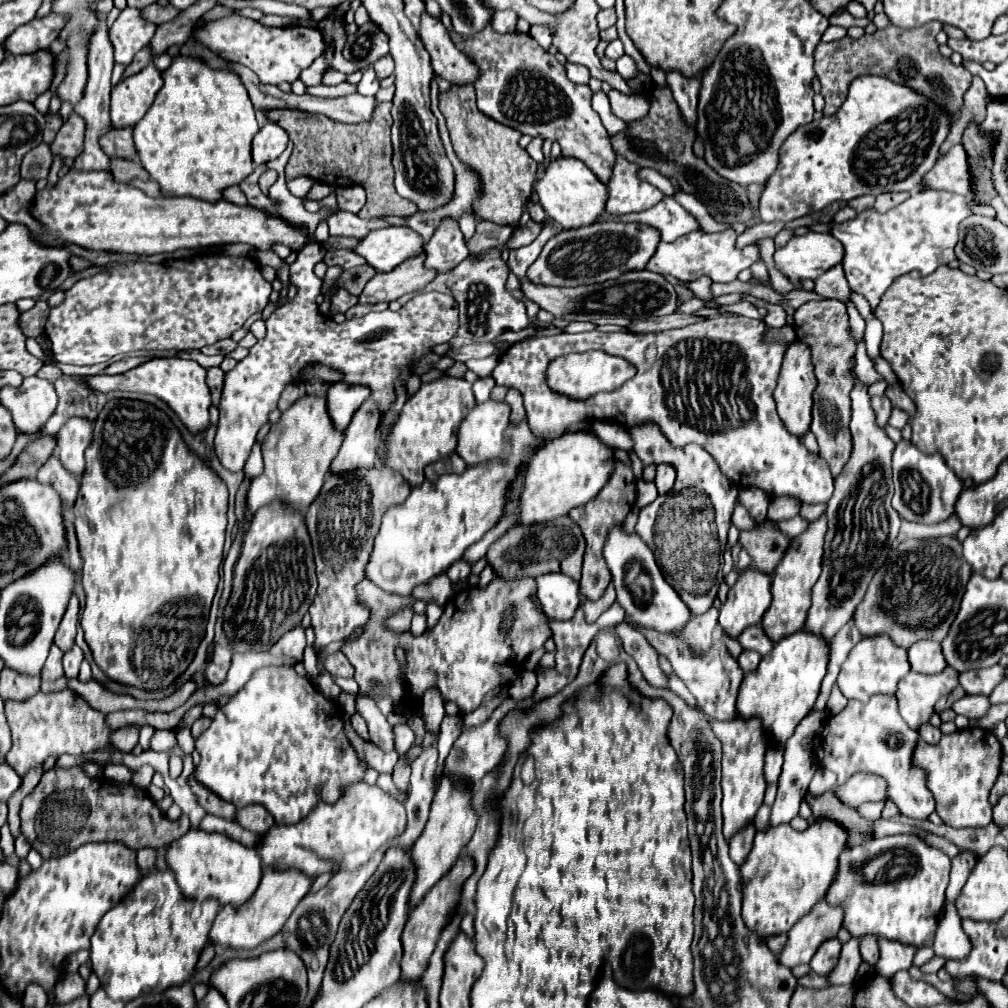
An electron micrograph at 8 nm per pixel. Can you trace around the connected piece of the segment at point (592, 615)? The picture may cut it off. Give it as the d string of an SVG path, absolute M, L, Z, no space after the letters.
M610 582L610 586L606 588L606 592L604 592L604 596L600 600L596 600L596 602L584 602L582 604L582 612L586 616L586 622L594 622L614 600L616 600L616 592L614 592L614 586Z

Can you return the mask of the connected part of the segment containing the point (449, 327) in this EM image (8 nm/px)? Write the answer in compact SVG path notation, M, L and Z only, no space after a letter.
M318 242L308 244L304 252L298 252L298 260L290 266L290 282L298 286L296 298L272 312L266 320L266 336L258 340L250 348L248 356L224 378L214 446L220 462L232 472L244 468L256 442L256 434L268 422L268 414L276 408L282 390L296 382L308 366L322 364L338 370L346 384L368 386L368 398L380 408L380 412L386 412L396 402L396 382L402 382L406 388L406 382L412 376L412 364L420 356L432 352L434 346L450 342L460 328L458 304L452 296L442 292L420 292L398 312L370 312L362 318L344 320L340 324L322 316L316 304L322 280L316 278L314 266L324 258L324 254L326 250Z

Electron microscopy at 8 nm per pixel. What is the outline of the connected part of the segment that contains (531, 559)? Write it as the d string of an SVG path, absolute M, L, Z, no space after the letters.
M562 516L542 526L544 536L528 536L520 534L520 526L510 528L504 536L500 536L488 550L486 558L494 566L494 572L500 576L540 576L548 572L562 572L580 580L582 574L582 554L586 548L586 540L578 524L572 524L570 516Z

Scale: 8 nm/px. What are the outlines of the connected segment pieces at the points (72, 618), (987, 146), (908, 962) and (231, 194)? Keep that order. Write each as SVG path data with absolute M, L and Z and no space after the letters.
M72 594L70 598L70 604L68 604L68 610L62 618L62 624L56 632L56 638L54 638L54 644L60 648L60 650L68 650L74 646L74 638L76 638L76 630L78 630L78 598Z
M970 124L962 136L962 144L968 152L968 162L972 166L974 188L978 202L990 202L996 196L990 180L990 166L992 166L992 136L980 136L978 124Z
M876 936L876 942L880 946L880 960L878 960L878 972L882 976L892 978L900 970L908 970L912 966L912 958L916 954L916 948L910 944L902 944L896 940L888 940L884 936Z
M230 186L230 188L226 188L222 194L224 194L222 198L228 200L228 202L234 202L234 204L248 204L244 192L242 192L238 186Z

